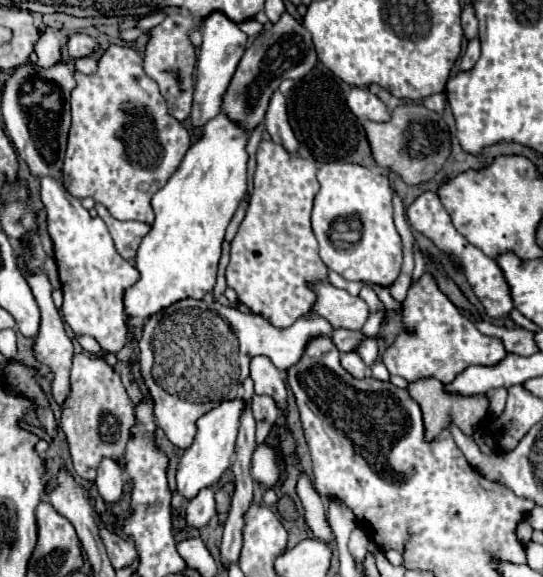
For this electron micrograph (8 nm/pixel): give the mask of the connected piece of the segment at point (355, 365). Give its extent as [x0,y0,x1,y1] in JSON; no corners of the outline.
[340,353,366,379]

